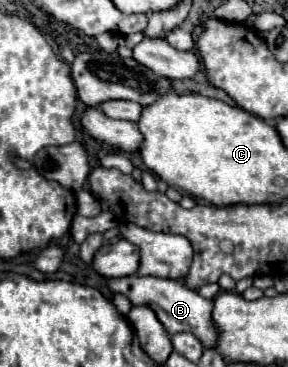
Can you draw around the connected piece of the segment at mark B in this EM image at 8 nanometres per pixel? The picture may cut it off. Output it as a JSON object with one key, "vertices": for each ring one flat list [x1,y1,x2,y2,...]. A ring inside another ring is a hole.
{"vertices":[[127,276,118,279,107,279,105,285,111,293,125,295,131,301,131,305,149,305,153,309,153,313,157,315,157,319,163,323,163,327,167,329,169,335,187,331,187,333,193,333,195,337,199,337,203,347,213,347,215,345,217,331,215,331,213,319,211,319,213,301,203,299,197,291,187,289,181,281,153,276]]}

